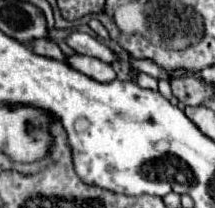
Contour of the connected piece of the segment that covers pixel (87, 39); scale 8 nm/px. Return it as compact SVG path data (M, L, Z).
M73 31L69 35L69 45L75 53L81 53L81 55L89 55L89 57L97 57L105 63L115 63L119 57L107 47L103 45L101 41L97 41L93 35L89 33L81 33L81 31Z

